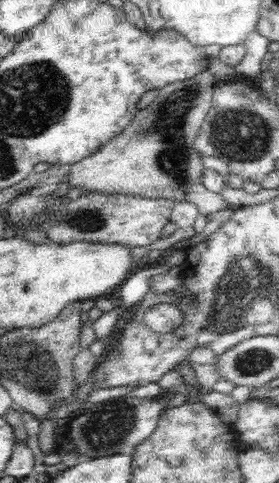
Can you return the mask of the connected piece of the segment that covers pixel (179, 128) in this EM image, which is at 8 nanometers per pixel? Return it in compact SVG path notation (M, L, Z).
M207 69L196 77L166 85L158 90L154 102L145 109L138 110L129 124L114 139L78 163L72 164L69 170L71 187L83 189L83 192L98 191L105 194L134 194L149 199L164 199L172 202L190 202L196 206L198 214L209 217L218 211L227 209L229 204L221 193L212 193L203 185L203 161L195 142L202 128L202 123L211 109L213 92L216 87L214 75Z

